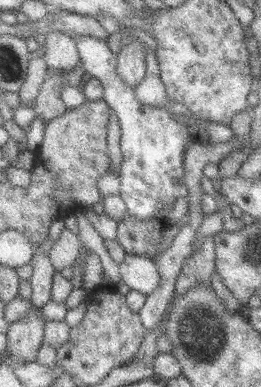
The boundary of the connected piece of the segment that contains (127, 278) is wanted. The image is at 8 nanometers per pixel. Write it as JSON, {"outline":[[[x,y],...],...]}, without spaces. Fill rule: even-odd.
{"outline":[[[127,255],[127,258],[120,262],[120,273],[123,284],[146,295],[157,290],[161,282],[155,259],[146,256]]]}

